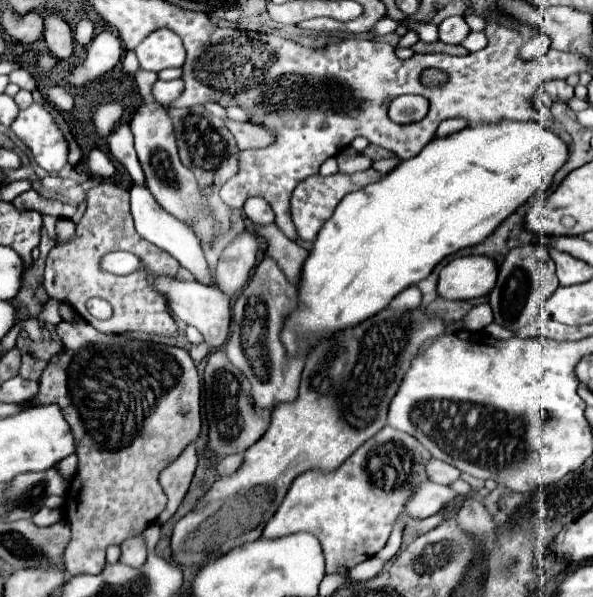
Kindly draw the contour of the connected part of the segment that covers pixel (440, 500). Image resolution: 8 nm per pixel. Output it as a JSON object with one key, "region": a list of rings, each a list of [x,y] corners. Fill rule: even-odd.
{"region":[[[425,482],[411,496],[411,500],[405,506],[405,512],[413,518],[427,518],[439,512],[445,504],[451,504],[455,500],[457,500],[457,492],[453,488],[435,482]]]}

